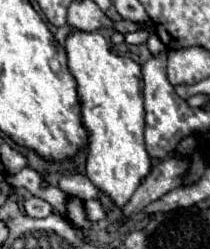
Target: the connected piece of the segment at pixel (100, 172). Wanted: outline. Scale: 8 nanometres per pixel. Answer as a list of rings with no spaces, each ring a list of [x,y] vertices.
[[[72,33],[66,39],[68,69],[76,79],[78,99],[82,109],[82,123],[88,131],[86,175],[100,193],[110,197],[116,207],[124,207],[140,181],[150,173],[150,157],[144,147],[144,95],[142,95],[142,67],[132,59],[112,55],[106,39],[100,33]]]

